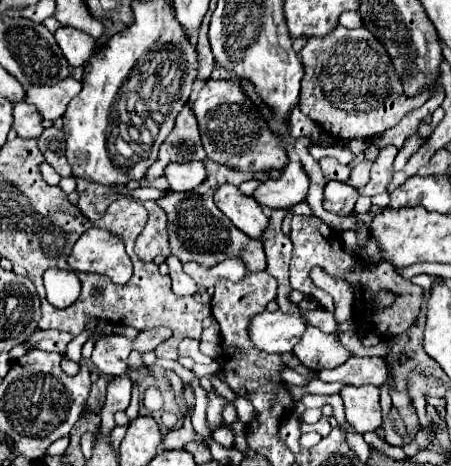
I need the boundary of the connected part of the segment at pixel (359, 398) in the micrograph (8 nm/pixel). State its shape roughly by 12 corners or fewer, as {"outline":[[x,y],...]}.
{"outline":[[380,389],[340,391],[346,421],[358,431],[382,423]]}

